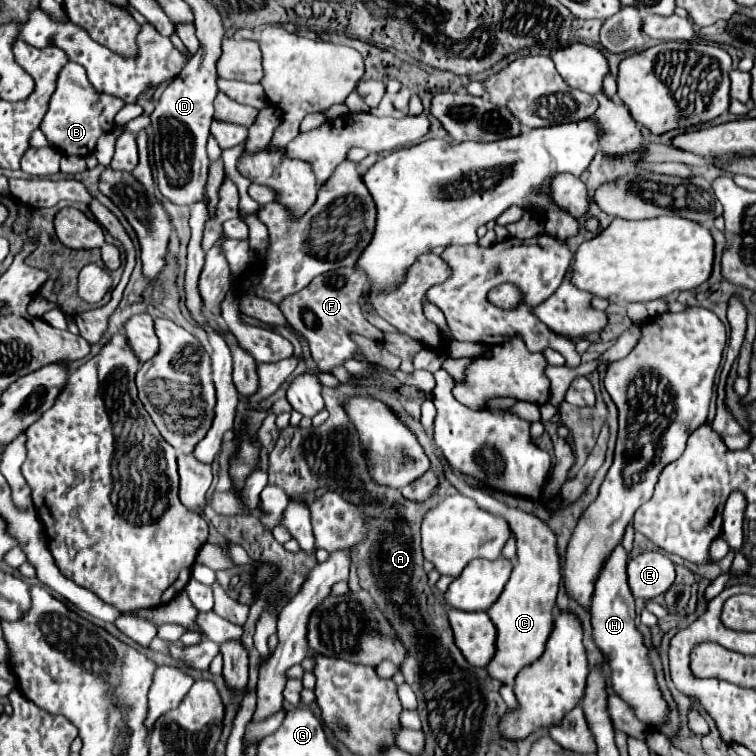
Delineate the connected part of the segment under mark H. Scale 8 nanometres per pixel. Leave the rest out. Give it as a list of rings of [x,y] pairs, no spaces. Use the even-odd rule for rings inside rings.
[[[621,544],[615,546],[615,552],[611,552],[611,558],[607,558],[603,572],[597,578],[591,602],[591,624],[595,644],[609,658],[613,690],[633,706],[637,718],[655,728],[667,718],[667,704],[659,692],[655,670],[647,658],[649,650],[643,644],[643,636],[635,628],[635,602],[627,584],[627,552]]]

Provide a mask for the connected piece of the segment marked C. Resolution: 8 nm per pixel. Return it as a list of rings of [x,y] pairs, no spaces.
[[[447,470],[447,479],[461,494],[475,500],[479,507],[497,516],[503,516],[517,538],[517,564],[511,572],[511,578],[503,594],[487,610],[493,624],[497,626],[497,654],[489,662],[487,670],[501,684],[513,684],[517,672],[545,652],[545,642],[553,630],[555,600],[557,600],[559,582],[561,582],[561,560],[557,554],[557,536],[535,514],[523,512],[519,508],[509,508],[503,504],[501,498],[505,498],[504,495],[470,485],[453,470]]]

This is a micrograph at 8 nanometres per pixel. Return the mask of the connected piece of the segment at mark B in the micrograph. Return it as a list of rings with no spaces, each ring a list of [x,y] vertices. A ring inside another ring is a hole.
[[[69,62],[57,80],[57,90],[51,96],[49,110],[41,122],[43,134],[49,138],[49,142],[67,156],[89,156],[95,150],[95,144],[101,134],[107,134],[115,128],[115,114],[123,108],[123,100],[117,96],[107,96],[101,92],[95,92],[91,88],[91,82],[87,80],[85,68]]]

